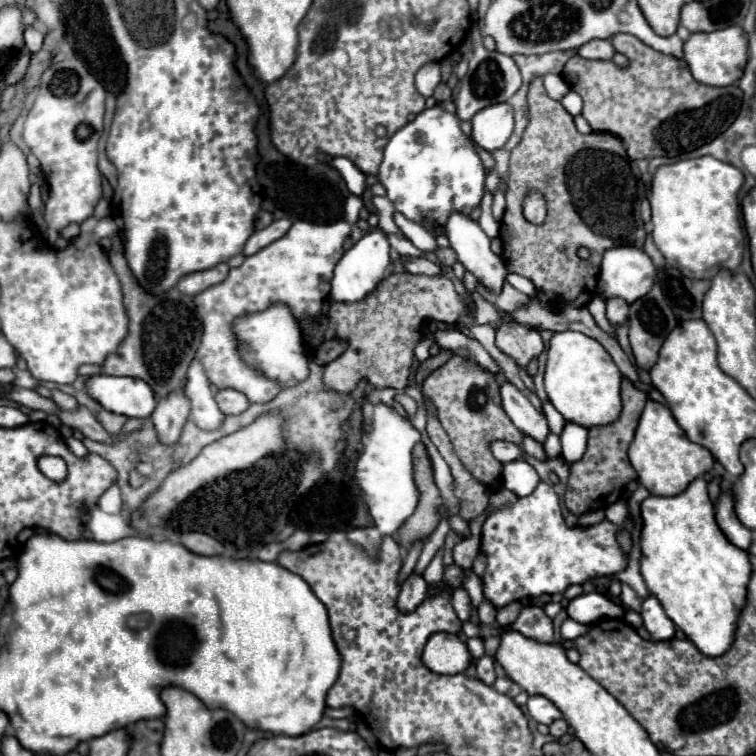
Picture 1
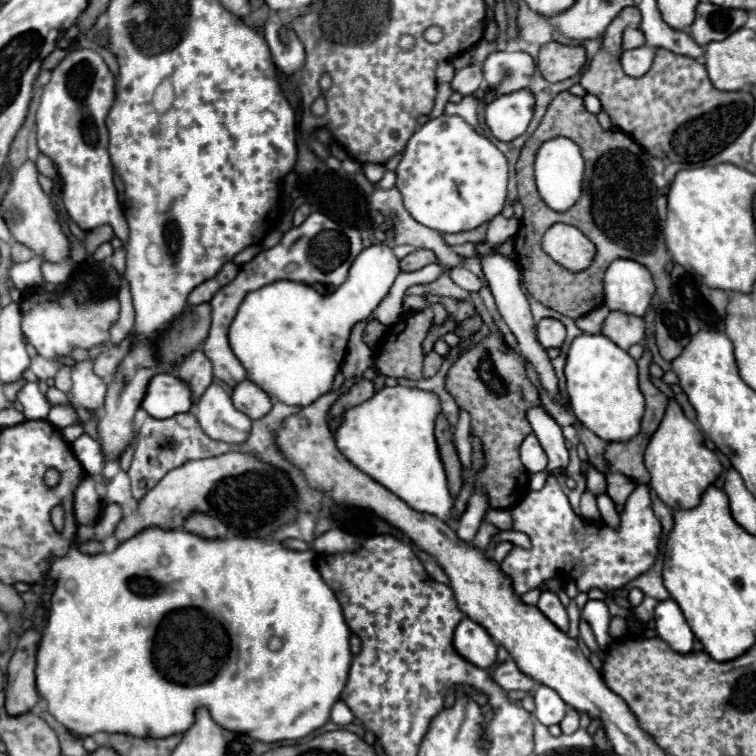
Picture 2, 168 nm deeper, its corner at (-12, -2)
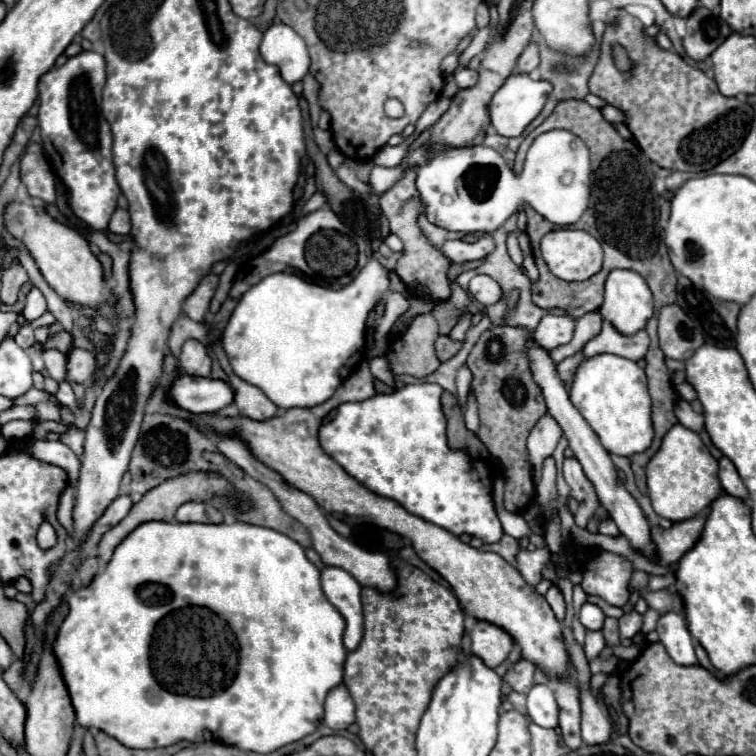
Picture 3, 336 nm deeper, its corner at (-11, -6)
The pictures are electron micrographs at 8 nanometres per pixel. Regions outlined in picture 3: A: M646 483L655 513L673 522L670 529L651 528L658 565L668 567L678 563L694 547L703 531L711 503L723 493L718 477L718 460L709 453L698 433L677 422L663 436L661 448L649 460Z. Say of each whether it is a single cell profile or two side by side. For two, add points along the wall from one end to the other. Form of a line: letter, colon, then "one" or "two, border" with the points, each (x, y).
A: two, border (706, 512), (702, 511), (695, 516), (673, 523)

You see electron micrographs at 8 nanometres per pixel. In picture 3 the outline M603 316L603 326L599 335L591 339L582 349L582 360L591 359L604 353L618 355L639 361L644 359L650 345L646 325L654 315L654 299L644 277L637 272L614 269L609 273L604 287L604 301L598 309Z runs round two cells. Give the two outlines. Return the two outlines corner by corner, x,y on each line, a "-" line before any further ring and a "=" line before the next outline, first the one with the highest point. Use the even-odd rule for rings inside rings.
614,269
609,273
604,287
604,301
598,309
604,321
611,323
622,335
635,335
646,330
648,320
654,315
654,299
644,277
637,272
=
603,321
599,335
583,347
582,360
607,353
637,362
639,359
644,359
649,345
650,337
647,330
637,331
631,336
622,335
611,323

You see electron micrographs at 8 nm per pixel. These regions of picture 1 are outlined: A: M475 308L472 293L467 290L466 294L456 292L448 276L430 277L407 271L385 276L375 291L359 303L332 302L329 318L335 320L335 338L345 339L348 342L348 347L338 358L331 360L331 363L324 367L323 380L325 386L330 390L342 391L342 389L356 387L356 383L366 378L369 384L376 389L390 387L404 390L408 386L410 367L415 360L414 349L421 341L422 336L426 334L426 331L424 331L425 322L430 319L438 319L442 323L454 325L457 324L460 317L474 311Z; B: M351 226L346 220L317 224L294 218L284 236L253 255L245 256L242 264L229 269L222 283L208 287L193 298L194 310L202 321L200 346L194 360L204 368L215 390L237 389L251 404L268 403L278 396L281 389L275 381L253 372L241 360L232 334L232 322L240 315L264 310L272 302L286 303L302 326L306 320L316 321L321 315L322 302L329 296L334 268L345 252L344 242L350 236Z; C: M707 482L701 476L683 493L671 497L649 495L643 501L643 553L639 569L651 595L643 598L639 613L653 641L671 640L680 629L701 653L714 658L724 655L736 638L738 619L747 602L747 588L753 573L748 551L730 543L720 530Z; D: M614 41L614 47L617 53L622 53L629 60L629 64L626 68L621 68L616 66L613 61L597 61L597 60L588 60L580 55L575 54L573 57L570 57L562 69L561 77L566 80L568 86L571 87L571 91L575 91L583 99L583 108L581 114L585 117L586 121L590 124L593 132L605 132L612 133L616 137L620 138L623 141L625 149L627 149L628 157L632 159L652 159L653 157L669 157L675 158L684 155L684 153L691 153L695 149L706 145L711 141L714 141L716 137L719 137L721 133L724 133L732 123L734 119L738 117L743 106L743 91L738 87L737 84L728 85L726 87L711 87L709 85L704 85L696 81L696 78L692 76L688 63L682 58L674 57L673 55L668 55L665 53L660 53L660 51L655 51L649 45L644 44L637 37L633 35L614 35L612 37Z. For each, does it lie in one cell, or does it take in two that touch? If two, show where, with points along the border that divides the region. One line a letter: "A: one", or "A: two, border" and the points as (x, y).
A: one
B: one
C: two, border (651, 595), (659, 601), (665, 614), (677, 628)
D: one

